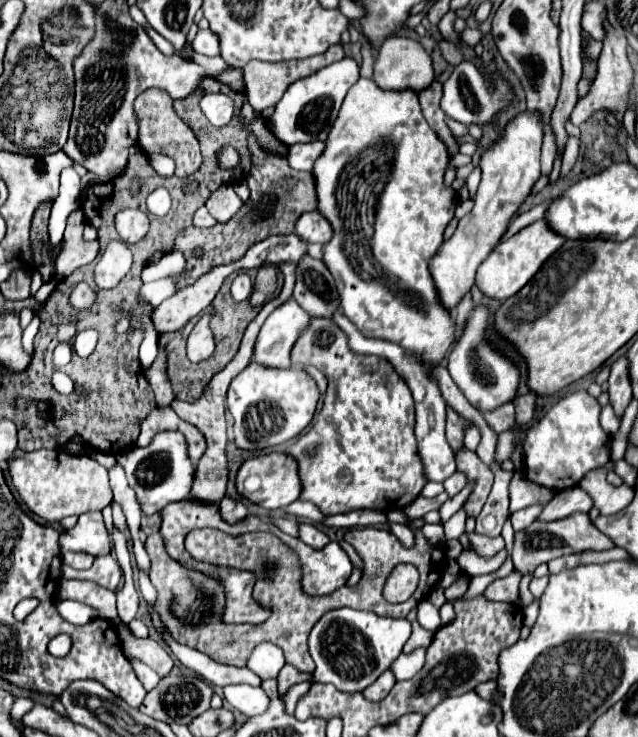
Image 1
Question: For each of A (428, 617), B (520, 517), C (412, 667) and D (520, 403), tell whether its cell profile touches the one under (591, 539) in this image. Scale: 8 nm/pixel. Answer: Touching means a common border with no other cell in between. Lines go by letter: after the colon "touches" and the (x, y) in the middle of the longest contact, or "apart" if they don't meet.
A: apart
B: touches (525, 527)
C: apart
D: apart

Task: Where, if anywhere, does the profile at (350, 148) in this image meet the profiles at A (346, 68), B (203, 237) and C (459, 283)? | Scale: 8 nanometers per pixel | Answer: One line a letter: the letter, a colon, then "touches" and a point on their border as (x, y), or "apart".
A: touches (331, 126)
B: touches (315, 189)
C: touches (432, 277)

